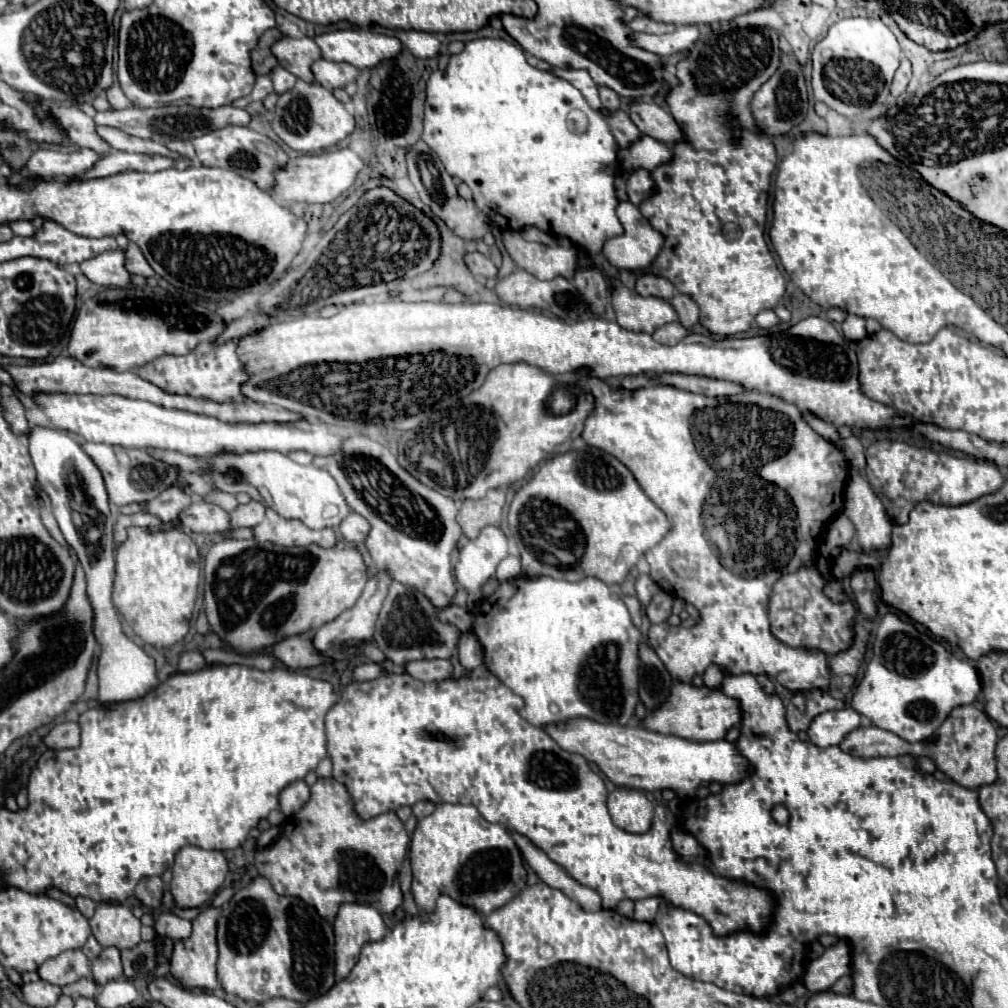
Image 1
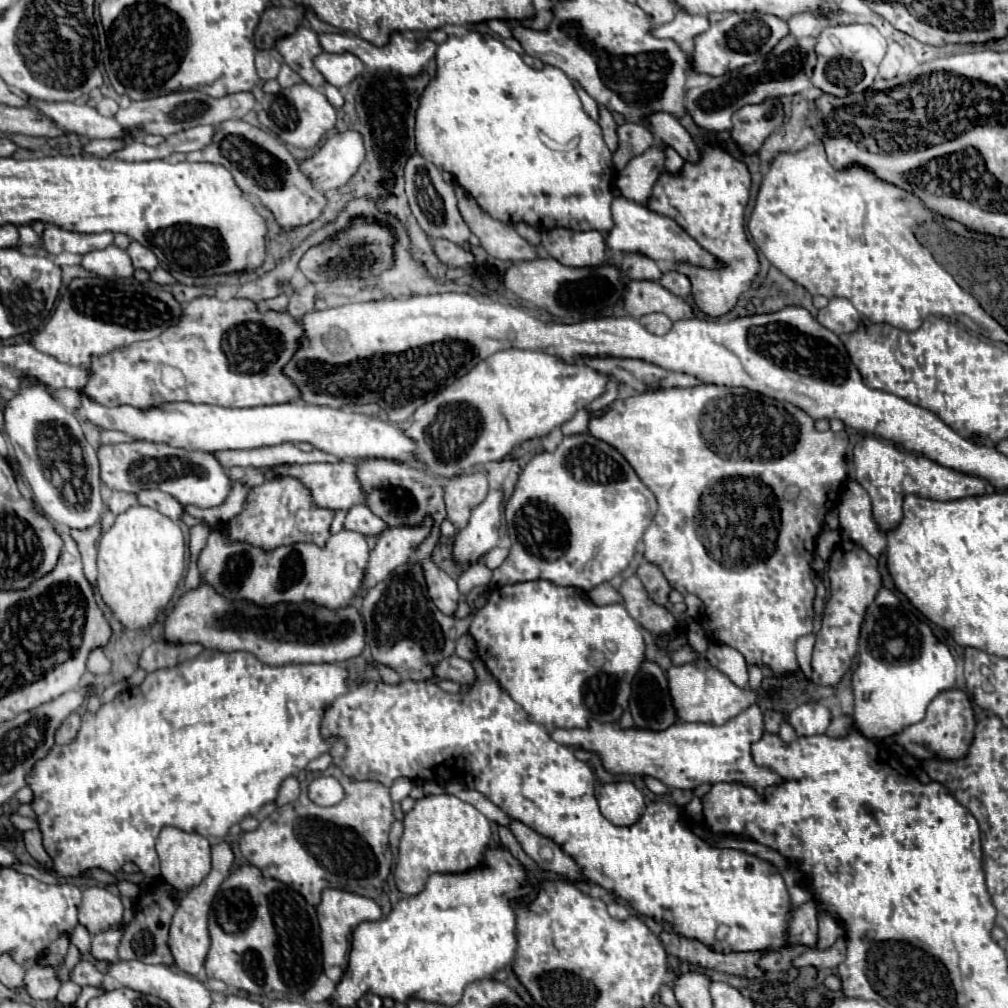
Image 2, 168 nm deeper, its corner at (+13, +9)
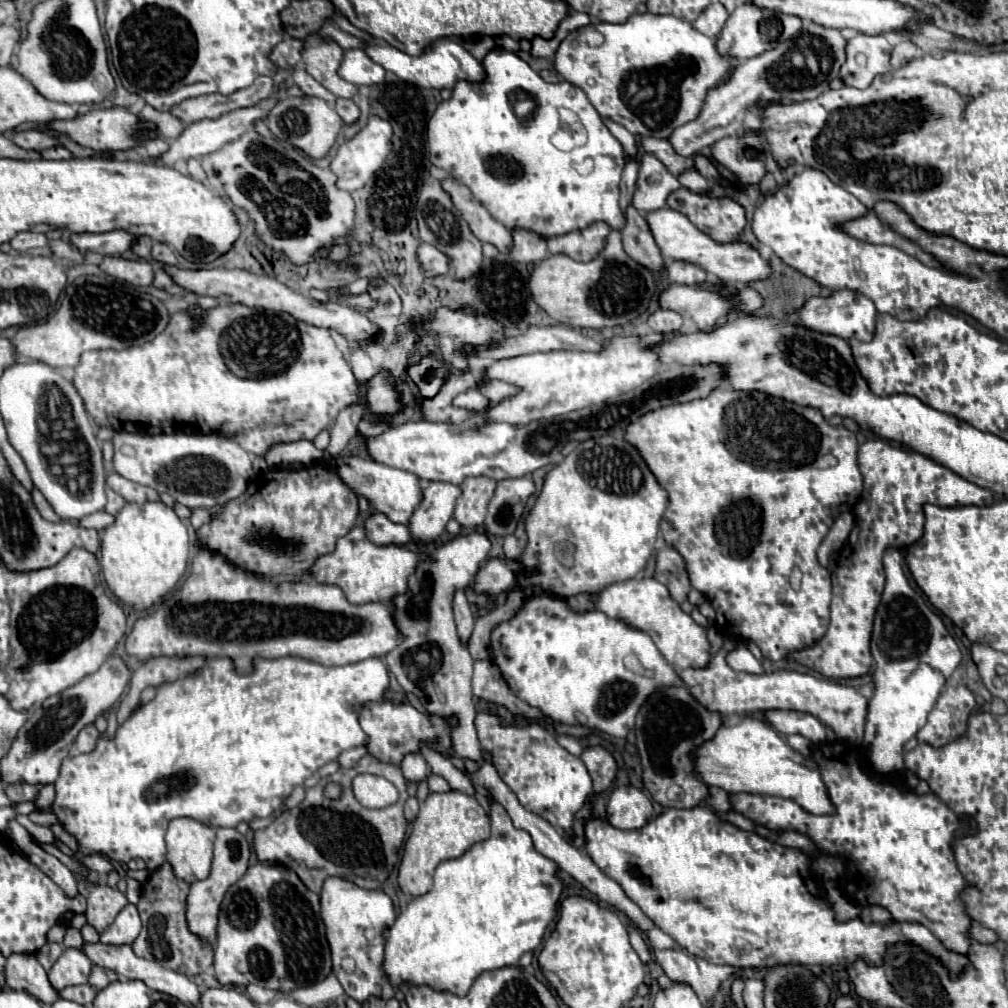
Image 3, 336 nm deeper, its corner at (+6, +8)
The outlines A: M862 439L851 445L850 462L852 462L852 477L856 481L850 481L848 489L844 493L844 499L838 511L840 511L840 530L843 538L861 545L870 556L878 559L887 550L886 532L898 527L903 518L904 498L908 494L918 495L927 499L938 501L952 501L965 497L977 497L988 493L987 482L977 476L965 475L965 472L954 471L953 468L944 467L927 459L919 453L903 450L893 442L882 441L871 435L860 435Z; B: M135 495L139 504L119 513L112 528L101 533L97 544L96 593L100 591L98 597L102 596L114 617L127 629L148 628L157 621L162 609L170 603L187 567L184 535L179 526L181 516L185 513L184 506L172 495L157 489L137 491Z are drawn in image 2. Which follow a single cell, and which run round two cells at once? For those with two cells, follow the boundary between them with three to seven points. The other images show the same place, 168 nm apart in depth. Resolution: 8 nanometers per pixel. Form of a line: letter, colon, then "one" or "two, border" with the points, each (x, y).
A: two, border (855, 481), (864, 489), (869, 497), (871, 517), (885, 534)
B: two, border (138, 504), (151, 506), (178, 523)

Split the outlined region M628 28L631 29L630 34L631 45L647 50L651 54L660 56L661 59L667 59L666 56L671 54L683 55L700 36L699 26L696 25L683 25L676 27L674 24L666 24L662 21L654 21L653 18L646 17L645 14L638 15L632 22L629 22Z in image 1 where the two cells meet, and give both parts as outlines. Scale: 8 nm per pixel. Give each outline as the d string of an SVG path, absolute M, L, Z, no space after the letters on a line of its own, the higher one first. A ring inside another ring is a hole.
M640 14L632 22L629 22L628 28L635 32L660 35L673 32L676 26L674 24L666 24L662 21L654 21L653 18Z
M683 25L676 27L671 33L660 35L632 31L630 42L631 45L647 50L665 60L666 56L677 54L677 52L683 55L694 45L699 36L699 26Z

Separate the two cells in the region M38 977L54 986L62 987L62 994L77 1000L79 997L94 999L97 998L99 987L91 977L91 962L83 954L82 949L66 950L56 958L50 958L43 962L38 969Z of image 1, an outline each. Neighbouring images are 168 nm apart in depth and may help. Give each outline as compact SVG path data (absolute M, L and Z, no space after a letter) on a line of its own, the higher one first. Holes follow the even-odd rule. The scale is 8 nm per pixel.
M82 949L66 950L56 958L43 962L38 969L38 977L54 986L67 986L76 980L91 976L91 962Z
M84 977L76 980L74 984L62 986L62 994L77 1000L79 997L94 999L97 998L99 987L95 984L92 977Z

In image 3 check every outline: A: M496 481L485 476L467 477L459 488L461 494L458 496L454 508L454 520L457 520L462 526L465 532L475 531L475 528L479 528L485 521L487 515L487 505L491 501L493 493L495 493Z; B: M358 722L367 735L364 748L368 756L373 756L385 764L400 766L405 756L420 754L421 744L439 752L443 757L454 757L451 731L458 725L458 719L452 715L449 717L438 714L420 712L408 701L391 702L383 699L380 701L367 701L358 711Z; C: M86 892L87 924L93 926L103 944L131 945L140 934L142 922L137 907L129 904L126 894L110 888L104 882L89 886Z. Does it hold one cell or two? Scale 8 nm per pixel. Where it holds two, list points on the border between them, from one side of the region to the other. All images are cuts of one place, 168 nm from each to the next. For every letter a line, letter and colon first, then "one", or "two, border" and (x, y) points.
A: one
B: one
C: two, border (127, 902), (113, 921), (99, 934)

